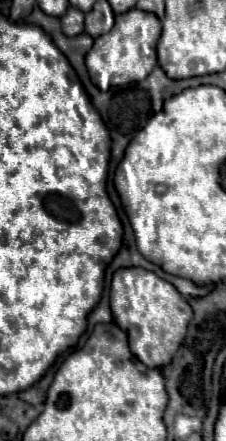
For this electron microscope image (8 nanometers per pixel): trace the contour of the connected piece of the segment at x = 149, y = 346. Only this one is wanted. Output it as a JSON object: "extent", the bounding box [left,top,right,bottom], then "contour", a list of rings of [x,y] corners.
{"extent":[110,268,192,368],"contour":[[[120,268],[114,272],[110,286],[110,308],[116,324],[128,334],[132,354],[150,368],[160,368],[170,362],[192,318],[190,304],[170,282],[142,268]]]}

